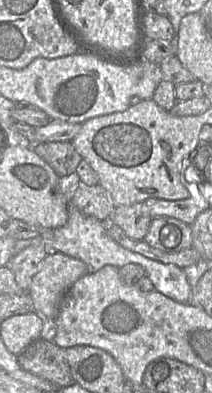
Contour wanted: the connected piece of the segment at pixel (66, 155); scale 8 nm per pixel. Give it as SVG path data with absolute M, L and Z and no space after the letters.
M71 141L35 143L30 146L59 177L74 174L82 160Z

